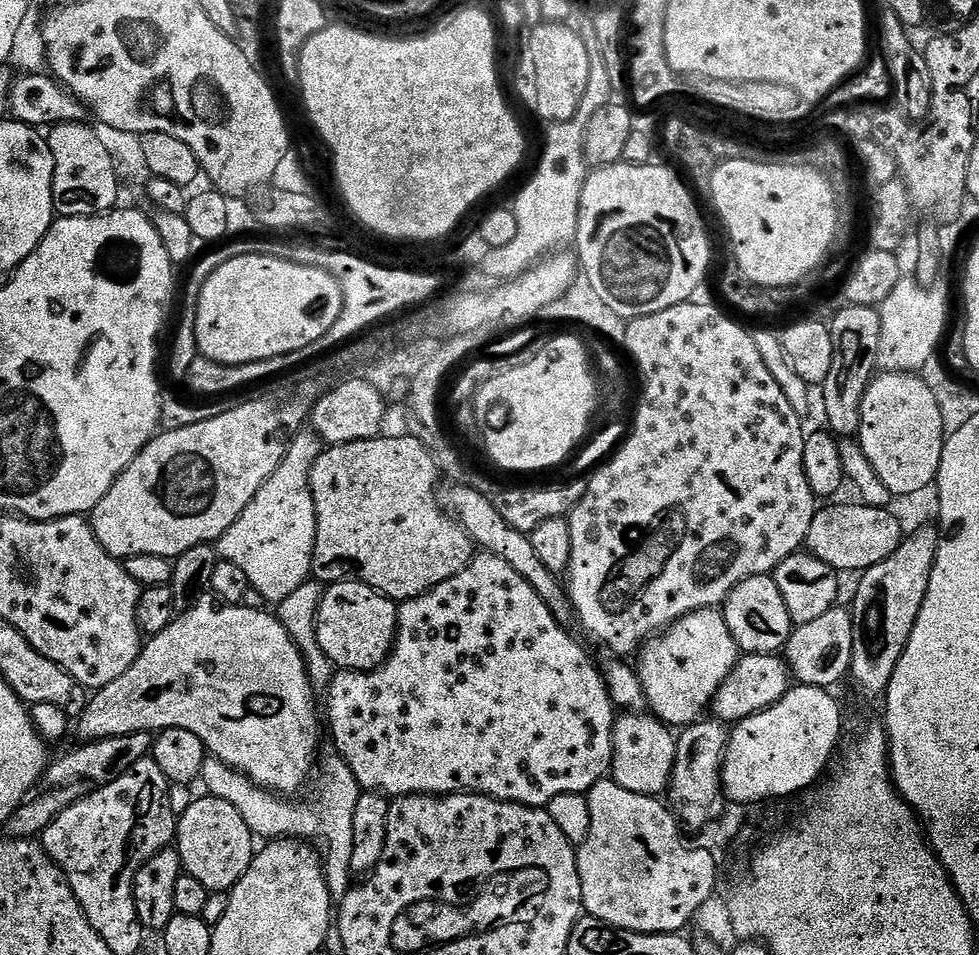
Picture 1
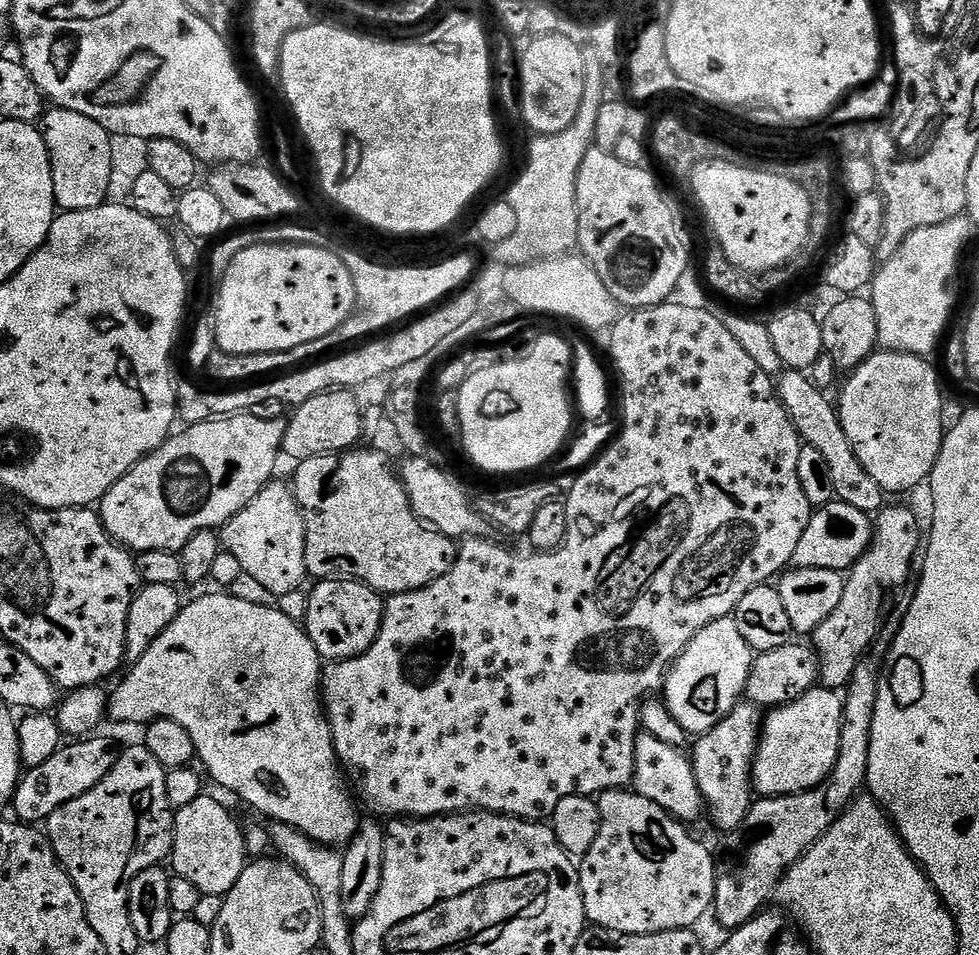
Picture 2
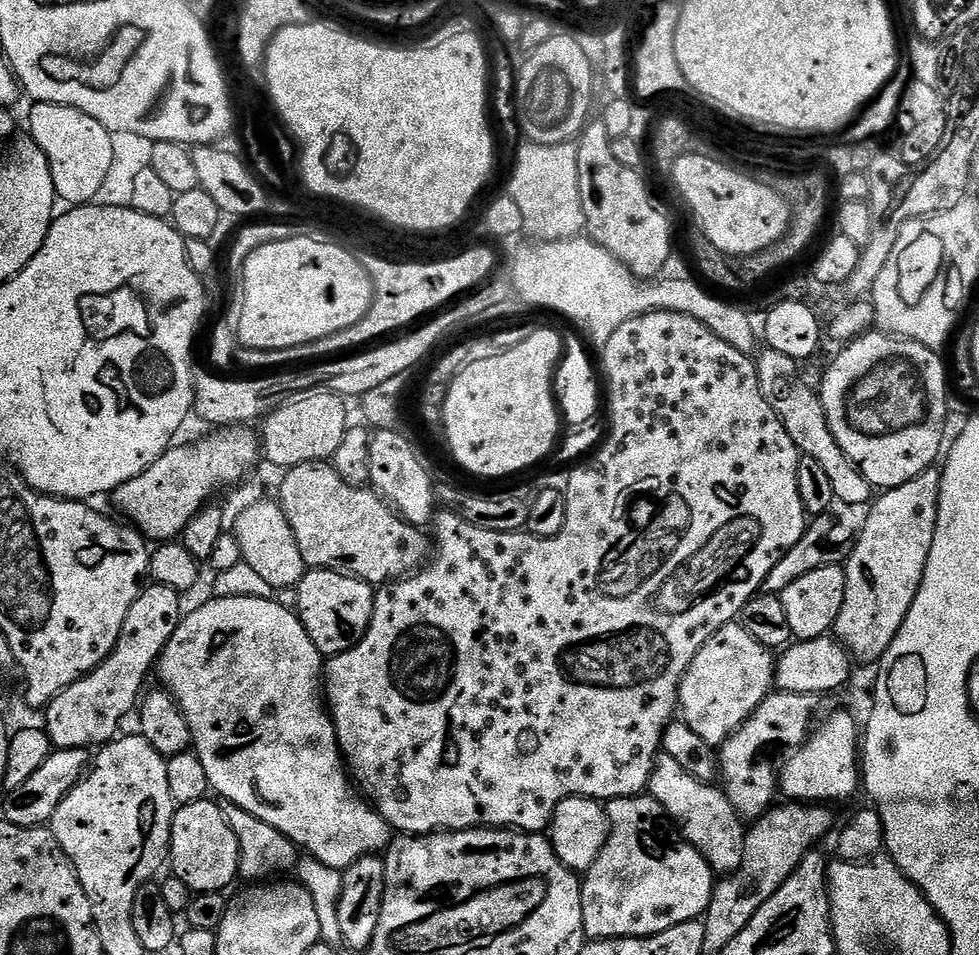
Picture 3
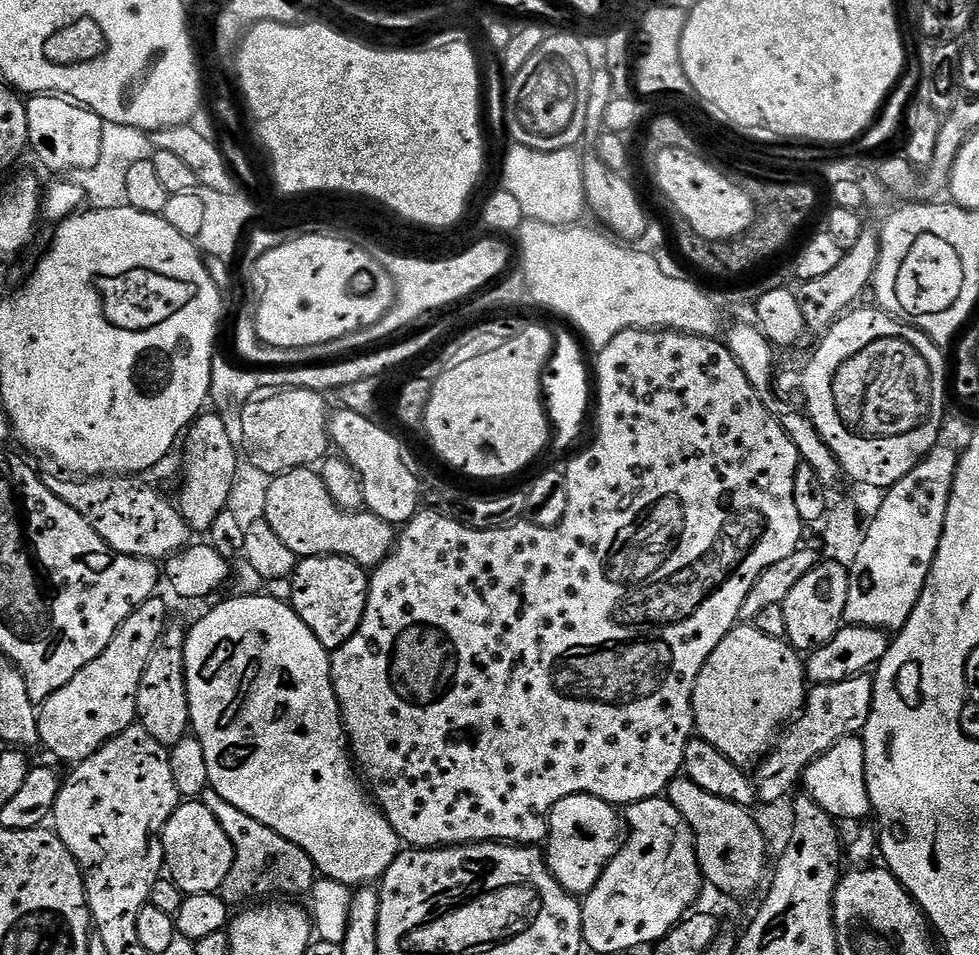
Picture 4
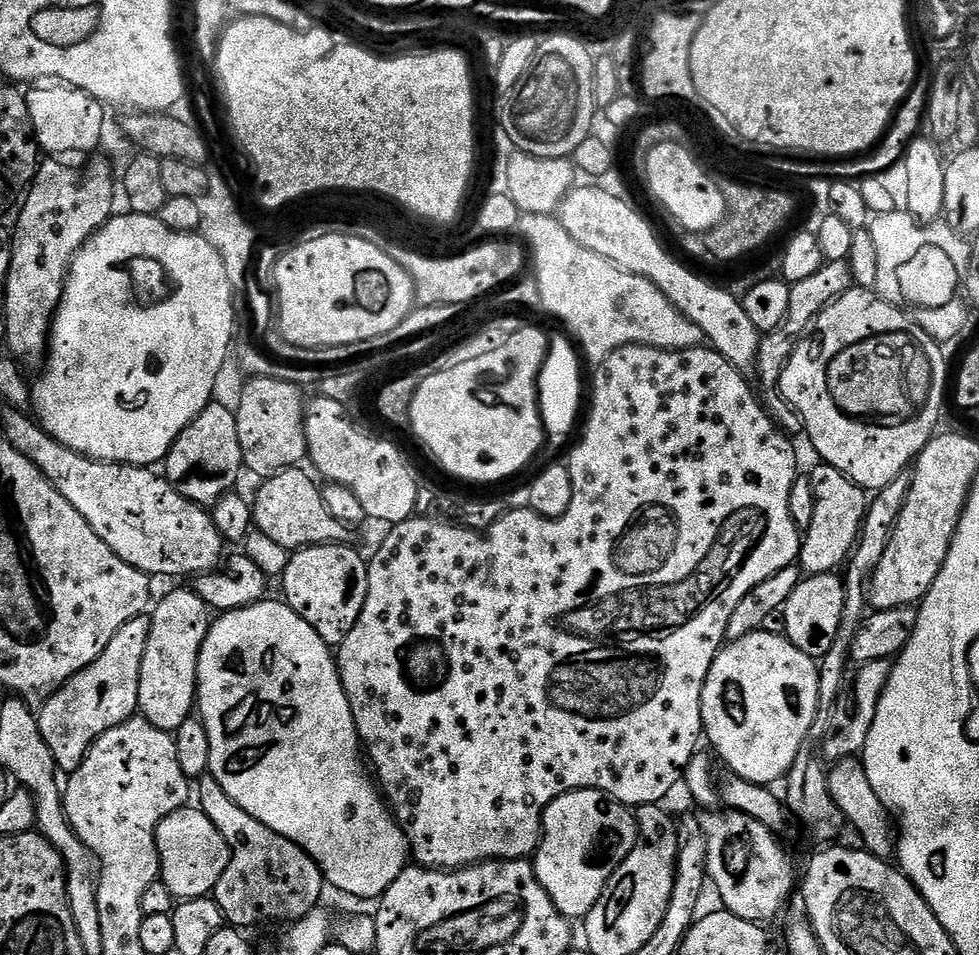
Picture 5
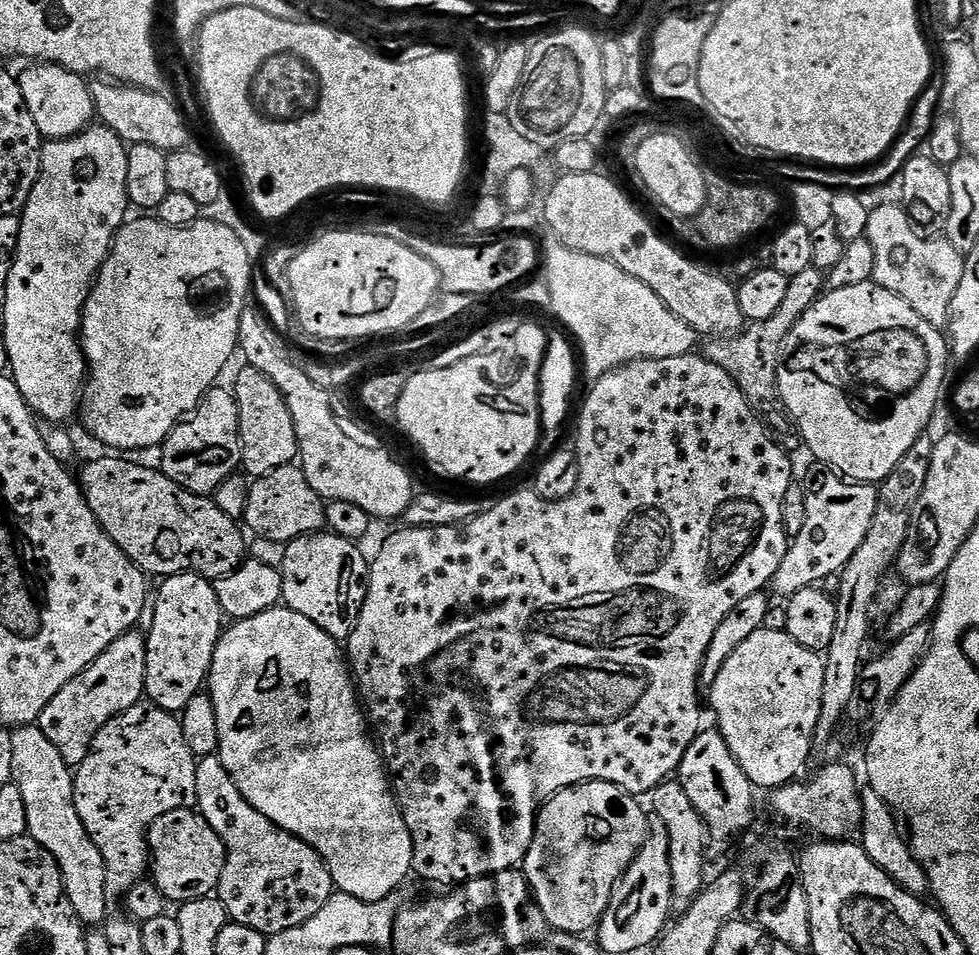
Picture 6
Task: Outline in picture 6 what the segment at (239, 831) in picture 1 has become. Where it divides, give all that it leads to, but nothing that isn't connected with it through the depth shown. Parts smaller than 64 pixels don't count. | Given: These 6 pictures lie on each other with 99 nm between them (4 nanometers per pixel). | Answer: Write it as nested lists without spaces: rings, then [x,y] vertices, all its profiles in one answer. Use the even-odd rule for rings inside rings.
[[[179,808],[170,814],[162,814],[151,824],[148,830],[148,846],[150,849],[150,876],[164,895],[165,901],[179,906],[191,900],[201,900],[204,896],[212,896],[220,887],[222,870],[224,869],[224,843],[219,834],[206,822],[199,811],[190,808]]]

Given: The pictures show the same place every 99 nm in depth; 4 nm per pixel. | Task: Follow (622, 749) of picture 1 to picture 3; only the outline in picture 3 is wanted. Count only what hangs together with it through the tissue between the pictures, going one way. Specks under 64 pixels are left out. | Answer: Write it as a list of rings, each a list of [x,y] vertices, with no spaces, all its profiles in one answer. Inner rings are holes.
[[[660,754],[656,757],[656,765],[650,774],[646,792],[663,806],[668,819],[680,835],[694,846],[694,850],[702,854],[702,858],[712,867],[713,873],[727,874],[738,870],[742,862],[746,828],[737,815],[736,808],[729,803],[727,796],[715,783],[692,777],[674,759]]]

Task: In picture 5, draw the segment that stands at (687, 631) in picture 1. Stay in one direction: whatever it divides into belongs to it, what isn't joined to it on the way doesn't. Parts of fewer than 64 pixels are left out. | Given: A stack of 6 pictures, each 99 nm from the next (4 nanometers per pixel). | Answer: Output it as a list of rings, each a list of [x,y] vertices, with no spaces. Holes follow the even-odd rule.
[[[758,631],[750,634],[741,640],[733,640],[725,643],[724,647],[716,653],[714,662],[710,666],[710,674],[704,683],[702,690],[702,722],[704,723],[703,735],[712,743],[711,751],[729,768],[731,775],[746,782],[772,786],[775,780],[783,781],[788,775],[788,771],[794,766],[794,758],[798,758],[798,750],[809,739],[812,723],[816,720],[816,713],[821,711],[820,703],[820,669],[817,661],[813,657],[802,654],[798,646],[794,646],[784,636],[775,636],[766,631]]]

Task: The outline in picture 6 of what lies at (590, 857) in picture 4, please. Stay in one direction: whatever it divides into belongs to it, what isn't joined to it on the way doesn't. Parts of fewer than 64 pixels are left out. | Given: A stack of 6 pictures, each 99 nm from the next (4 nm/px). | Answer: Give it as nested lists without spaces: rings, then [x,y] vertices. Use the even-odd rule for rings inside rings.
[[[592,780],[588,784],[576,784],[573,788],[564,788],[541,807],[540,815],[536,818],[536,833],[530,842],[530,850],[524,855],[522,871],[528,880],[531,899],[542,910],[549,929],[555,930],[556,932],[588,934],[591,928],[593,931],[599,925],[600,920],[606,914],[606,906],[610,902],[612,891],[616,888],[616,883],[624,877],[624,871],[634,862],[634,858],[640,853],[640,847],[644,845],[644,841],[648,838],[650,816],[649,813],[648,816],[644,813],[644,808],[640,803],[641,801],[637,797],[633,796],[632,793],[626,791],[624,788],[614,786],[610,782]]]

